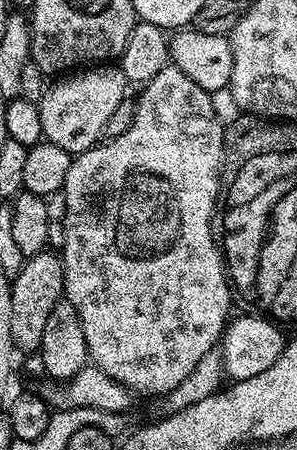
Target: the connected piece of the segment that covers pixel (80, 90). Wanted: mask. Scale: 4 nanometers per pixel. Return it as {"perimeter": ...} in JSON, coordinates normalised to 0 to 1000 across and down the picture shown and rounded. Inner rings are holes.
{"perimeter":[[[296,147],[279,156],[256,156],[178,178],[189,180],[178,187],[172,180],[152,193],[148,216],[128,224],[141,253],[145,309],[232,342],[266,342],[286,338],[293,329],[320,329],[350,302],[350,282],[357,271],[370,271],[370,253],[384,253],[384,244],[397,244],[397,236],[424,218],[418,196],[434,193],[431,176],[411,164],[401,147]]]}

